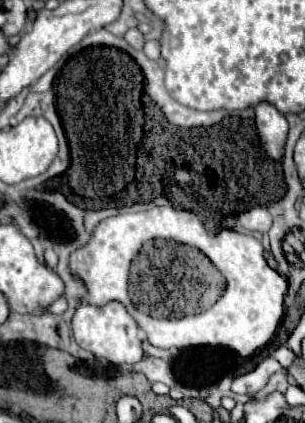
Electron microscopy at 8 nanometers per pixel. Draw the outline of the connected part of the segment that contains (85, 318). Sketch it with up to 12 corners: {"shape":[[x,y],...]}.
{"shape":[[81,301],[75,341],[95,357],[133,365],[141,331],[119,301]]}

